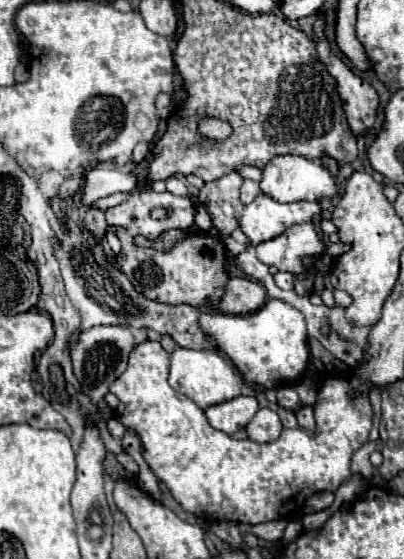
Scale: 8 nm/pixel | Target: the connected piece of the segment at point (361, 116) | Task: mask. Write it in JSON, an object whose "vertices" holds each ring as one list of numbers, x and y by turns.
{"vertices":[[318,17,316,25,314,25,314,33,318,37,316,45,318,45,320,61,324,61,324,65,328,65,328,73,332,73,332,77,336,77,336,81,338,81,338,93,340,93,350,129,354,131,354,135,366,135,374,127,376,117,378,117,378,95,368,81,354,75,330,51,328,43,322,37,322,23,324,23,324,19]]}

